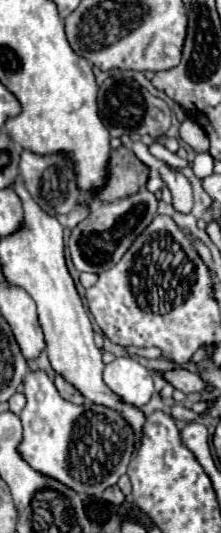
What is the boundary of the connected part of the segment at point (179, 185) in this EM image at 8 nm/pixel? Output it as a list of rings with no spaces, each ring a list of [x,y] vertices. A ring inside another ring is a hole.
[[[141,141],[133,143],[133,153],[139,157],[139,161],[143,165],[147,165],[151,171],[157,171],[159,177],[163,179],[163,183],[169,187],[171,195],[173,195],[173,207],[179,211],[179,213],[189,213],[191,207],[193,207],[193,191],[191,191],[191,185],[187,181],[187,177],[179,171],[173,171],[167,163],[163,163],[161,159],[153,157],[147,149],[147,145],[143,145]]]

